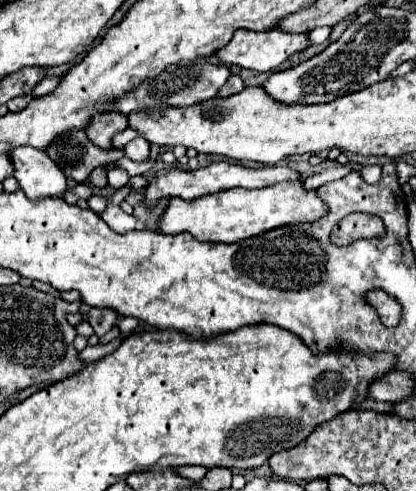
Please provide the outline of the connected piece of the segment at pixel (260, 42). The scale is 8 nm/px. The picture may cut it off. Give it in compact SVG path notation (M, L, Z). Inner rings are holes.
M237 30L233 40L221 48L215 56L231 66L241 66L241 68L247 68L247 70L255 70L255 72L269 72L269 70L275 70L279 64L283 64L289 56L297 54L297 52L303 52L311 46L309 42L309 34L291 34L291 32L283 32L283 30L265 30L265 32L253 32L253 30Z

